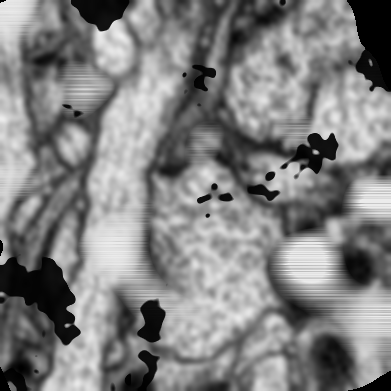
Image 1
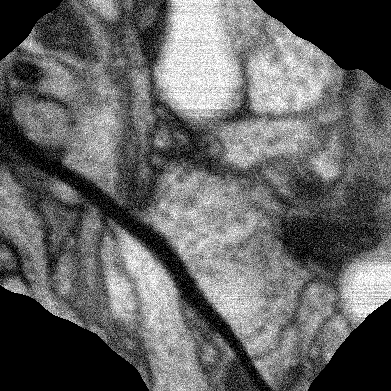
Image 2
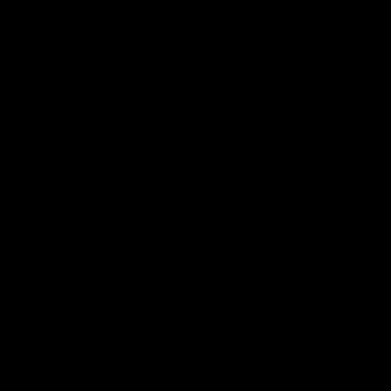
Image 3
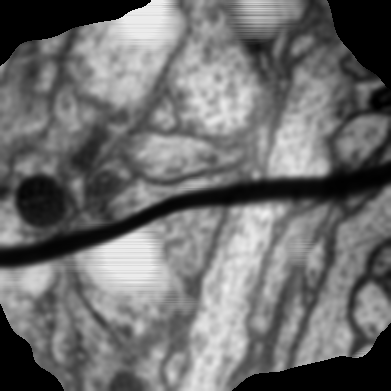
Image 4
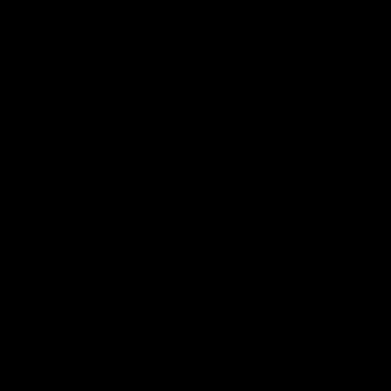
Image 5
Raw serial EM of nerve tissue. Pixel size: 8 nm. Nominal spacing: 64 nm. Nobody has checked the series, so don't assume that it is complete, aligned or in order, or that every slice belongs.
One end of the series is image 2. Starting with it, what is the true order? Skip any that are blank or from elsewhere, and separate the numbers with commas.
2, 1, 4

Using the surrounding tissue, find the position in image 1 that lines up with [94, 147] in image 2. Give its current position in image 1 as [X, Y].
[143, 103]

